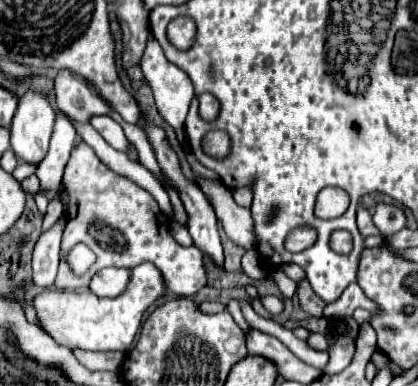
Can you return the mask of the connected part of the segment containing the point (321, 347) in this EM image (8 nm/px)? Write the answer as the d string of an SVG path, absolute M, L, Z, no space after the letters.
M310 333L306 343L312 347L312 349L318 349L318 351L326 351L328 349L328 341L326 341L326 335L322 333Z

